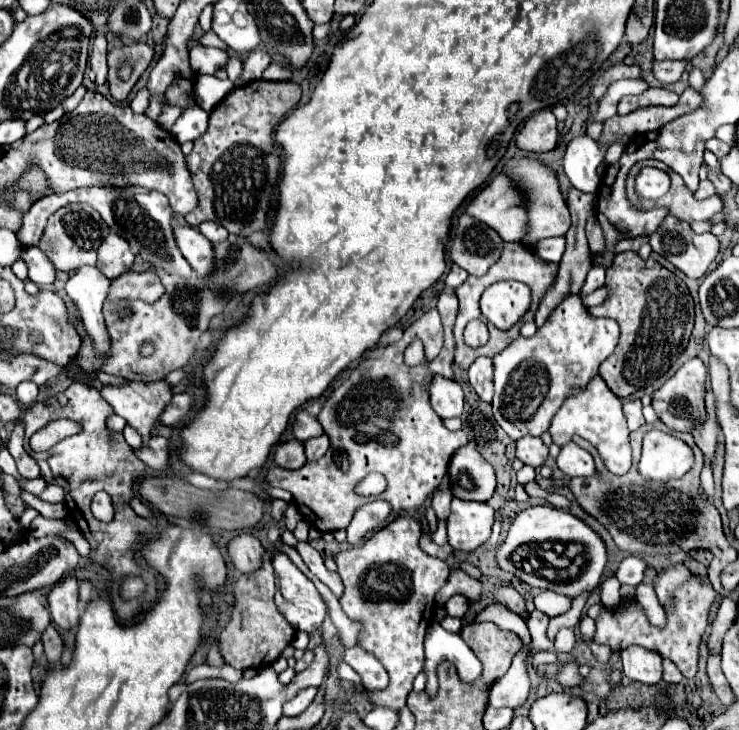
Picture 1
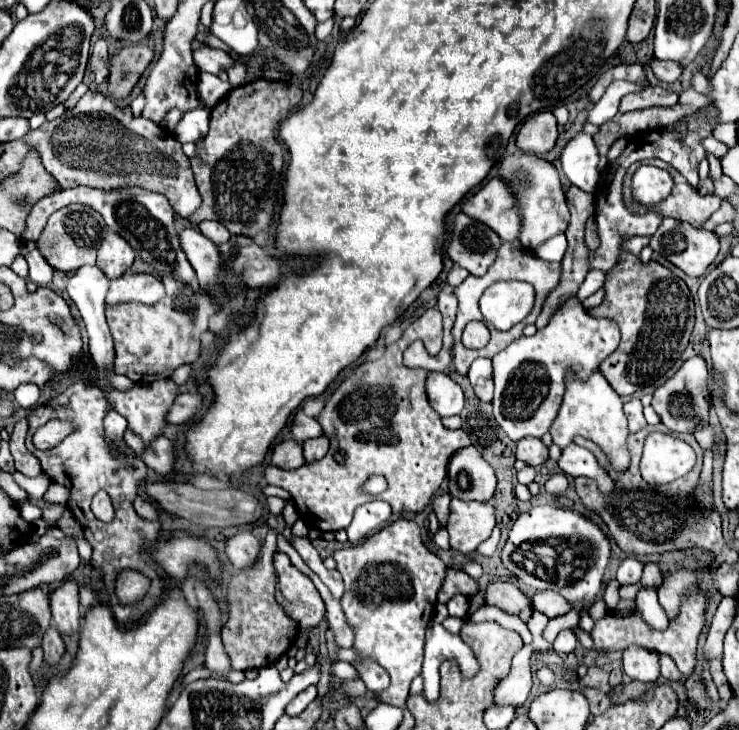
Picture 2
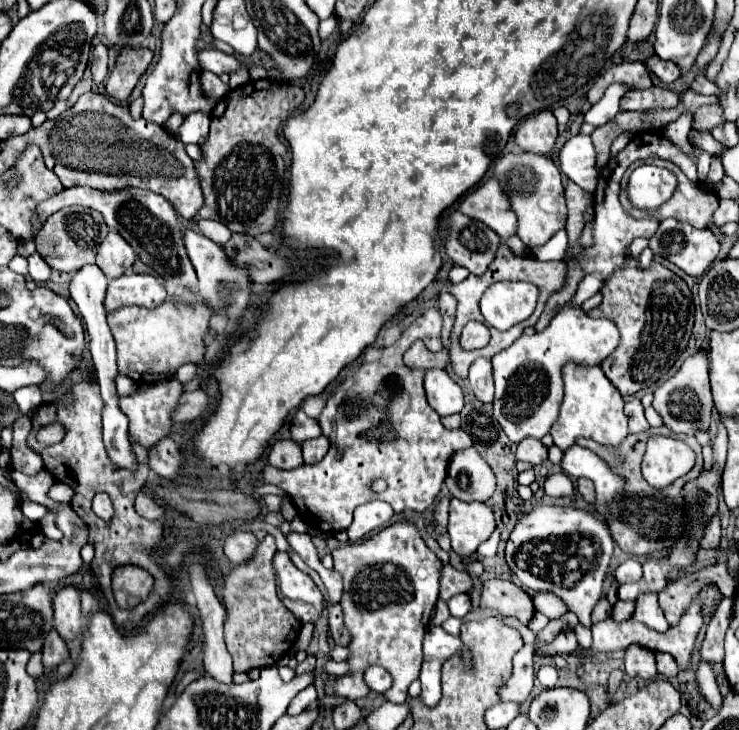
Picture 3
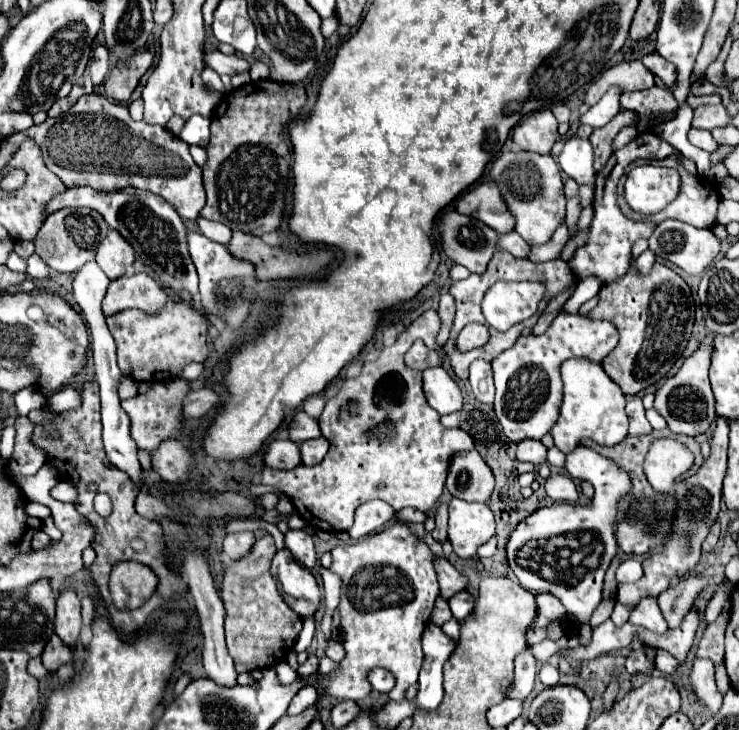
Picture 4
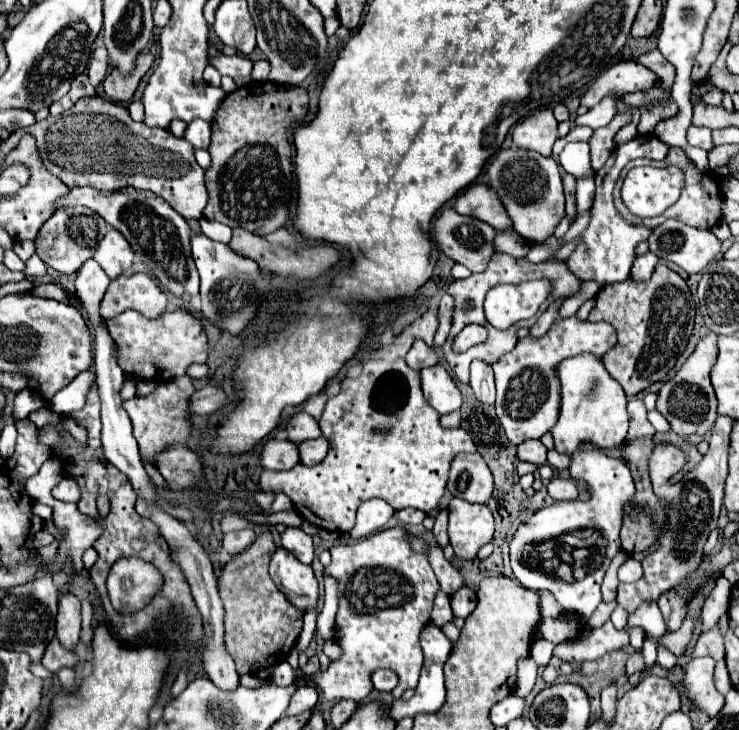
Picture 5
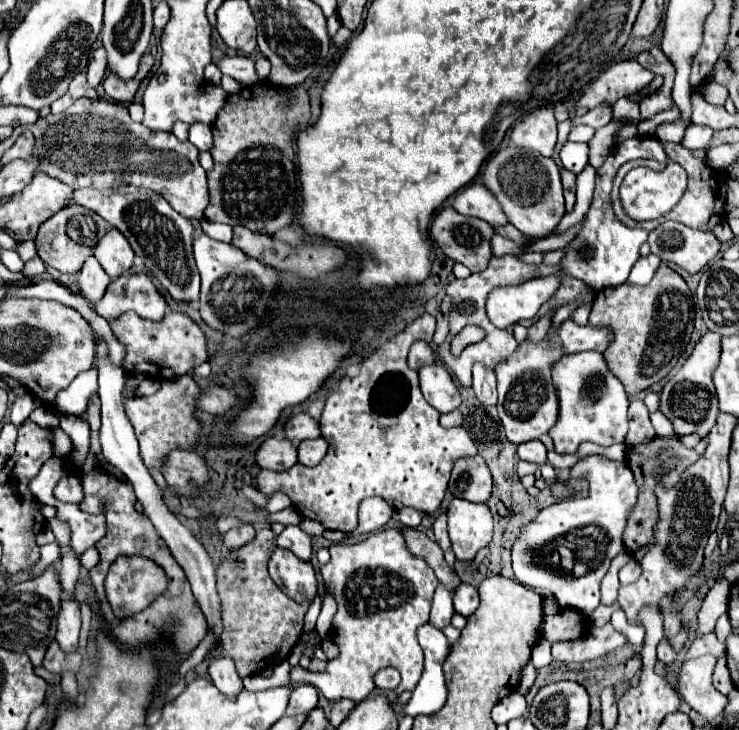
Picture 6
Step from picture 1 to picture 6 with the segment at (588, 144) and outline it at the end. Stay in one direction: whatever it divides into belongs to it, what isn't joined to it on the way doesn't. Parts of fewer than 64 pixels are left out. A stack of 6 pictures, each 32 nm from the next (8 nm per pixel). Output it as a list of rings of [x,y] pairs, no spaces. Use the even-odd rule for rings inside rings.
[[[566,142],[560,150],[560,162],[564,168],[580,174],[588,164],[588,144],[586,142]]]

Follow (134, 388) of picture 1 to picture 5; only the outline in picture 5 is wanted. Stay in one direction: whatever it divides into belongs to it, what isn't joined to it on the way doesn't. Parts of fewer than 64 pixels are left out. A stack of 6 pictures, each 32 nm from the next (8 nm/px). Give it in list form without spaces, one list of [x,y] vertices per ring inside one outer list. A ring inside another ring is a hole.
[[[180,376],[172,378],[166,382],[160,382],[156,392],[148,396],[136,396],[130,400],[124,400],[124,410],[128,412],[132,426],[134,426],[134,436],[140,446],[140,454],[148,460],[148,464],[156,466],[156,458],[164,448],[172,442],[186,444],[192,436],[194,424],[190,420],[190,396],[196,392],[192,378],[190,376]]]

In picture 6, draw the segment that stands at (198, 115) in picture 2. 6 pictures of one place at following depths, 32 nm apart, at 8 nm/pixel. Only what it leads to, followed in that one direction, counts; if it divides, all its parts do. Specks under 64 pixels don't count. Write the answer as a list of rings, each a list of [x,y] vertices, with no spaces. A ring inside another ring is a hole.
[[[192,124],[190,126],[190,138],[188,138],[200,152],[210,152],[214,148],[212,130],[204,124]]]

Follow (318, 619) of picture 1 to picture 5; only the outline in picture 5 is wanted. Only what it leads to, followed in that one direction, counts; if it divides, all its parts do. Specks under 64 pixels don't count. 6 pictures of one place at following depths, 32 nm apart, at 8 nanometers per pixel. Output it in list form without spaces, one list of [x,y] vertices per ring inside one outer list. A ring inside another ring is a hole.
[[[278,548],[270,560],[270,576],[284,596],[300,610],[310,610],[318,602],[318,582],[310,564],[302,564],[292,552]]]

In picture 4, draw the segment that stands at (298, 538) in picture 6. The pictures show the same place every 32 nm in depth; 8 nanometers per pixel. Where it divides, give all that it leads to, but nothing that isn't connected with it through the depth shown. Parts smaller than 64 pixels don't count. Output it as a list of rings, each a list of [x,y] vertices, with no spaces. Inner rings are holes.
[[[288,530],[284,534],[284,542],[286,548],[308,568],[314,568],[316,564],[316,552],[314,552],[314,544],[312,544],[312,536],[306,534],[304,530]]]

